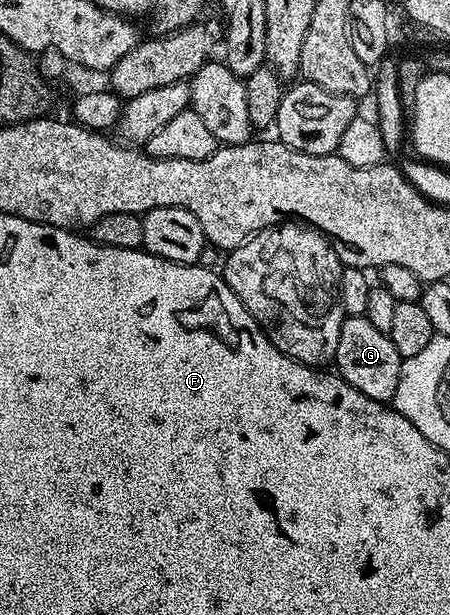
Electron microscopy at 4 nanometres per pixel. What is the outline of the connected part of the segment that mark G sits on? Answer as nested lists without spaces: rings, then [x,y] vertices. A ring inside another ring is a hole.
[[[344,317],[341,336],[337,336],[337,352],[333,363],[340,378],[344,378],[357,392],[378,402],[390,403],[397,392],[397,380],[401,376],[403,357],[393,348],[390,334],[377,332],[373,324],[362,318]]]

